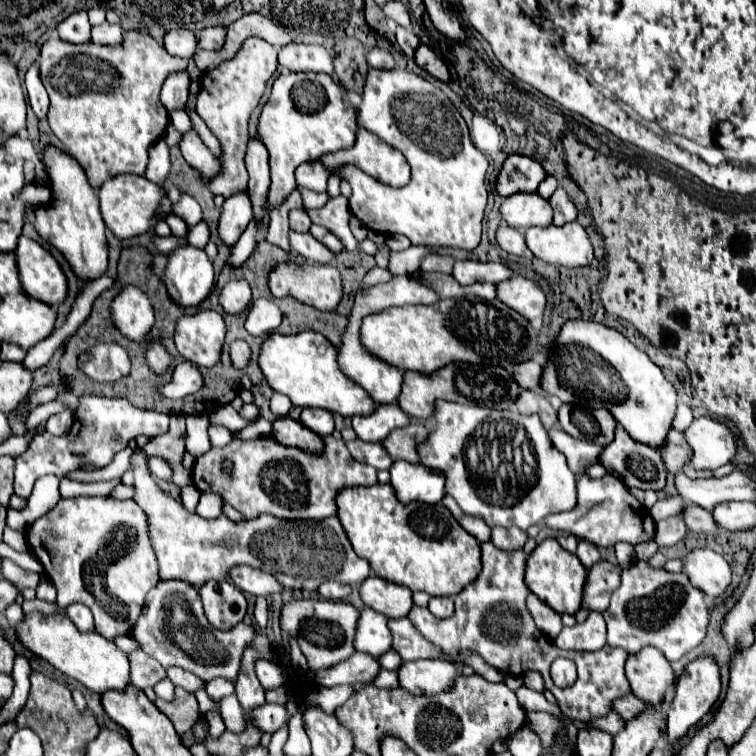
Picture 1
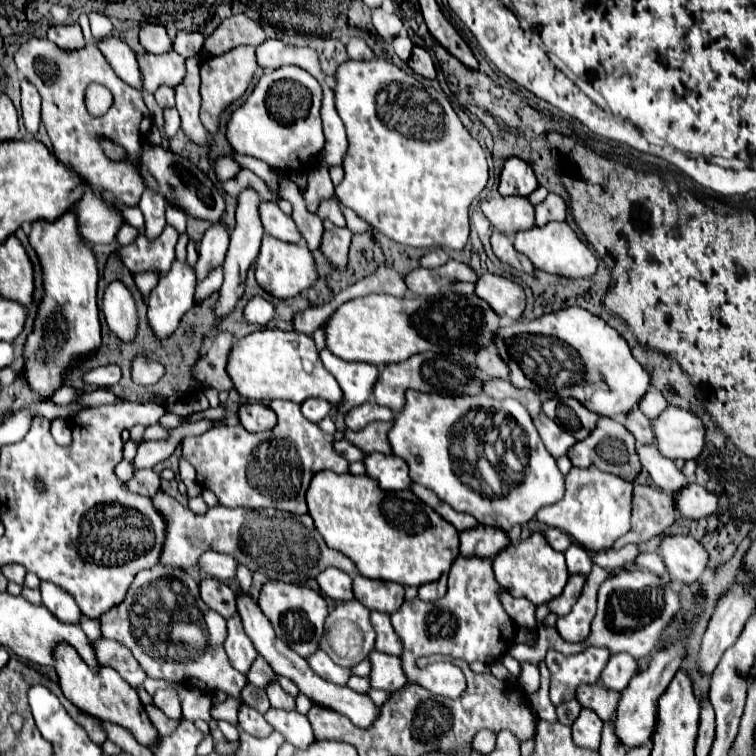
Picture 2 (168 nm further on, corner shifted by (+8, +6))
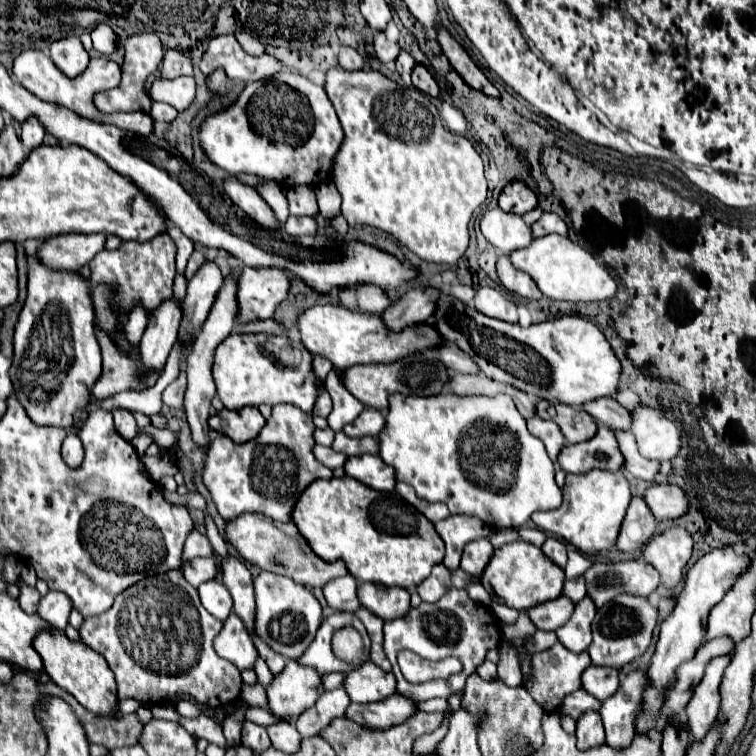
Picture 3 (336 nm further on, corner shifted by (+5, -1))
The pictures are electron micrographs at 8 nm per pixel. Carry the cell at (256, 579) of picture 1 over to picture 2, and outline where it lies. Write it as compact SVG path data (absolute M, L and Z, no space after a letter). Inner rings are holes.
M204 552L198 560L198 566L206 576L212 576L218 580L230 580L236 576L236 560L228 554Z

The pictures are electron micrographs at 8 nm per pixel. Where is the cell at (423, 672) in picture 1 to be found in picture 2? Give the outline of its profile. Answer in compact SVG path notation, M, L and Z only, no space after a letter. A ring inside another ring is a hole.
M372 650L368 660L370 660L370 666L372 666L370 676L368 676L370 688L396 692L404 686L404 672L400 670L400 658Z

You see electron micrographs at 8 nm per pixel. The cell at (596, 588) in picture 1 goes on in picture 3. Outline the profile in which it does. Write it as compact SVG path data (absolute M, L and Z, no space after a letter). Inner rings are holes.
M565 595L557 597L555 601L547 601L543 605L535 605L527 609L531 621L537 625L537 629L543 629L543 631L555 631L567 619L571 619L573 611L575 611L575 603Z

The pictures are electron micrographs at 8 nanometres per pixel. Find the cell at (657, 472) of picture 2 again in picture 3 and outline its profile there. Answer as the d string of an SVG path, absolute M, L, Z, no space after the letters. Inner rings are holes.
M615 431L615 435L617 435L619 447L621 447L621 453L625 457L625 469L637 479L643 479L647 483L655 483L655 475L659 473L661 463L659 461L649 461L639 453L633 433Z

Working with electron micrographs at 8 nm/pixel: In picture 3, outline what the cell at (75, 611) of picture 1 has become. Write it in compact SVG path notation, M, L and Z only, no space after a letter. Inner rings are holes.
M49 591L41 603L39 603L39 615L49 621L55 629L65 631L65 627L69 625L69 615L71 615L71 599L65 597L59 591Z

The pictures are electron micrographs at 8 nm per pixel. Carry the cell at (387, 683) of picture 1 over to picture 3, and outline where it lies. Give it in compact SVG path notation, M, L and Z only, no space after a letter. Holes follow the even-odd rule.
M345 689L327 691L323 697L319 697L317 705L307 709L307 713L299 715L295 727L303 737L317 735L333 717L341 717L347 705L349 705L349 695Z

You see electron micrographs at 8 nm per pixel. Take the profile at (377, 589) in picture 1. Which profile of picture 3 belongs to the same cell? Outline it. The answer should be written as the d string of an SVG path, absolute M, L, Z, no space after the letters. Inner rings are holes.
M359 583L357 597L365 609L369 609L385 621L403 617L411 609L407 589L387 589L385 585Z

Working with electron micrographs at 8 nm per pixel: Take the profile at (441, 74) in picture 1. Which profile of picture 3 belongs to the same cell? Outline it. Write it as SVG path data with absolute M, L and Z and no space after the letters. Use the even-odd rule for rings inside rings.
M417 63L415 69L413 69L413 73L411 73L411 79L413 79L413 85L415 85L417 89L421 89L423 93L427 93L427 95L431 95L431 97L437 97L437 95L439 95L437 81L433 79L433 75L429 73L429 69L427 69L425 65Z

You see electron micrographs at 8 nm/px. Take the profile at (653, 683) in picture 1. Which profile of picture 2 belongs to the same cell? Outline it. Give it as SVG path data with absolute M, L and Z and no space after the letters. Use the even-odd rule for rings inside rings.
M614 654L614 656L610 656L606 668L600 674L600 684L606 686L608 690L622 692L636 672L638 672L638 664L632 656Z

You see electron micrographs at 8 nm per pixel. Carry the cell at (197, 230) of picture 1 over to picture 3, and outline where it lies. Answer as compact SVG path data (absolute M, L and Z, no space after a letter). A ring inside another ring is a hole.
M176 274L173 284L173 296L182 301L186 295L187 280L184 275Z

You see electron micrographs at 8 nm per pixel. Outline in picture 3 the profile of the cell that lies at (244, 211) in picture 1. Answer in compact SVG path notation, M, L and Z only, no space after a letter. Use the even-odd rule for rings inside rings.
M205 261L187 285L187 295L183 299L183 321L179 335L193 337L197 329L205 323L215 295L223 283L223 275L217 263Z

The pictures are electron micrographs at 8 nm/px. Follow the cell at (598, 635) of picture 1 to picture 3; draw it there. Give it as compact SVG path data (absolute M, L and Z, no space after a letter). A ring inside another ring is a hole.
M583 597L583 601L577 603L571 619L555 631L557 639L573 653L585 651L591 645L591 621L595 613L597 607L591 603L591 597Z

